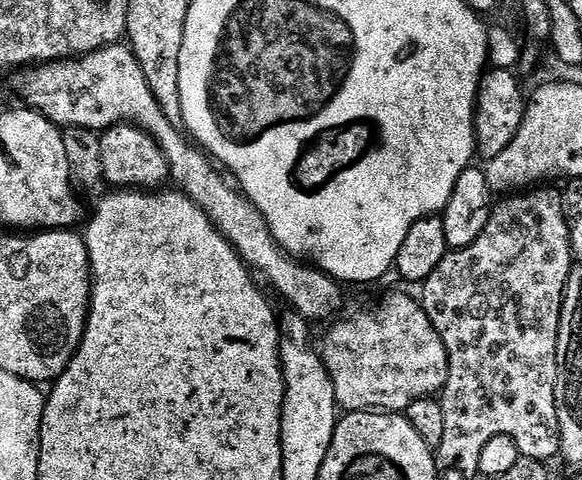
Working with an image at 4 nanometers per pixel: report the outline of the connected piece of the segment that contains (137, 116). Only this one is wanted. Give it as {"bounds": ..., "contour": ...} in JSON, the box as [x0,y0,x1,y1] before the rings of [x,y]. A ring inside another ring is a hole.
{"bounds":[17,45,343,320],"contour":[[[128,45],[104,46],[81,58],[38,64],[26,69],[24,74],[25,82],[17,86],[18,92],[25,97],[24,105],[54,122],[58,128],[78,126],[104,132],[112,126],[132,124],[146,130],[165,153],[169,178],[178,182],[174,183],[213,221],[219,233],[237,249],[237,255],[274,286],[296,315],[301,314],[309,320],[323,320],[339,312],[337,310],[343,300],[340,283],[316,266],[290,258],[270,232],[263,212],[259,212],[259,208],[255,208],[253,201],[240,189],[229,187],[225,183],[226,175],[211,164],[178,126],[163,116],[163,108],[159,108],[155,96],[151,96],[147,76],[143,76],[143,68],[139,68],[139,60],[135,60]]]}

